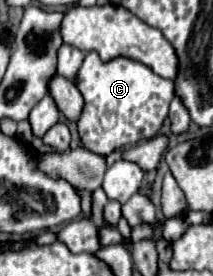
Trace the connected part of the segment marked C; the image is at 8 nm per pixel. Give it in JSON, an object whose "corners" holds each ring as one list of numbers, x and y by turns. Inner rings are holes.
{"corners":[[97,52,85,54,85,60,75,76,75,86,85,102,77,120,81,144,101,156,109,156,117,148,153,138,163,126,169,104,175,96,175,82,155,74,149,66,127,56,103,62]]}

